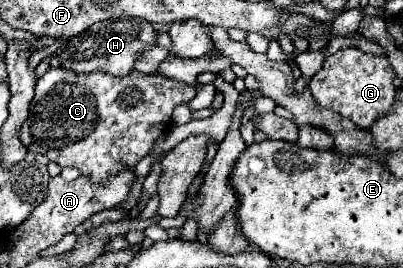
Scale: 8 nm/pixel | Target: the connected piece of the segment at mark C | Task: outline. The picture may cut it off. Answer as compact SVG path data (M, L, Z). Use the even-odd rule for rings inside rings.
M49 67L37 81L29 117L21 125L19 139L29 151L45 153L61 167L77 167L83 175L91 177L95 183L101 183L121 171L123 165L137 165L153 149L155 139L169 129L173 109L181 103L189 103L193 97L193 85L179 83L175 79L163 79L161 75L145 75L135 69L125 77L113 77L101 71L79 75L67 69Z

